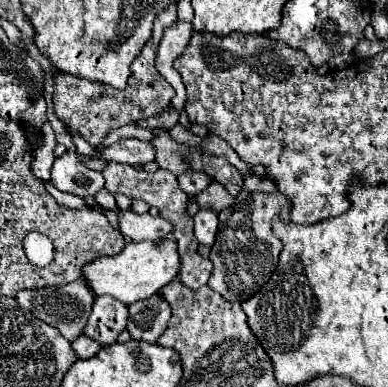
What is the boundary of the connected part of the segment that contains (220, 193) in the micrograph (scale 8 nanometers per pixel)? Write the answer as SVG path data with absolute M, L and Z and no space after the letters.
M212 182L202 194L194 196L194 200L200 204L200 208L210 208L210 210L224 210L226 206L232 206L234 198L228 194L228 190L220 182Z

